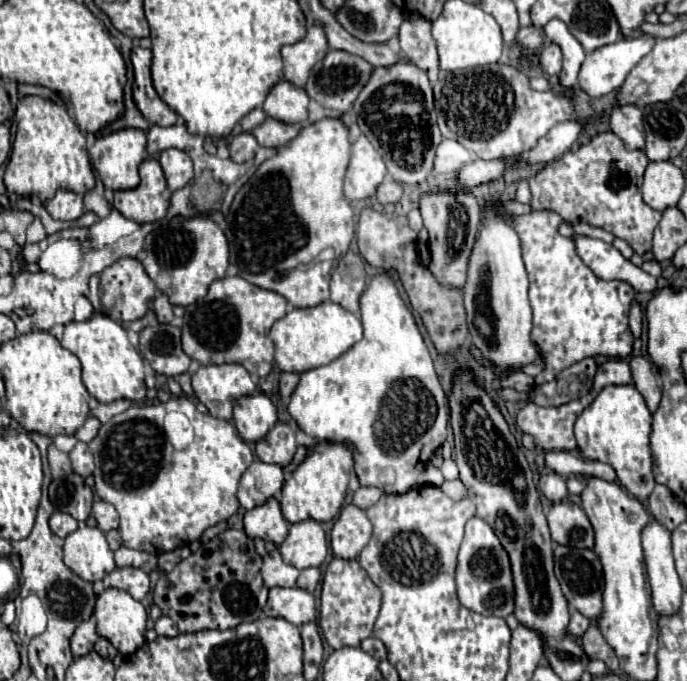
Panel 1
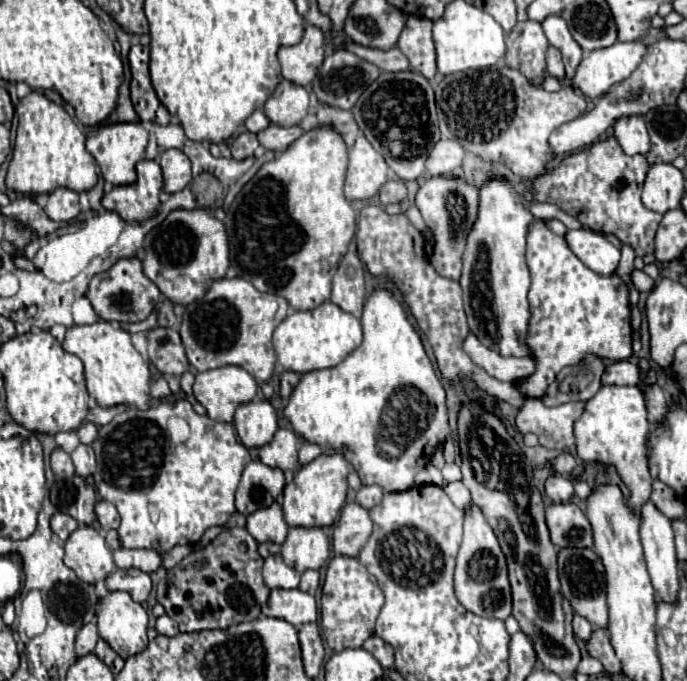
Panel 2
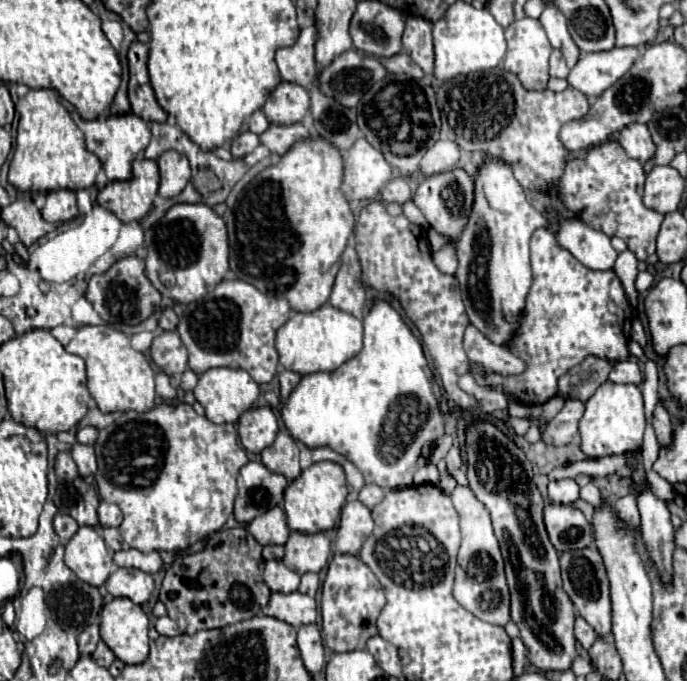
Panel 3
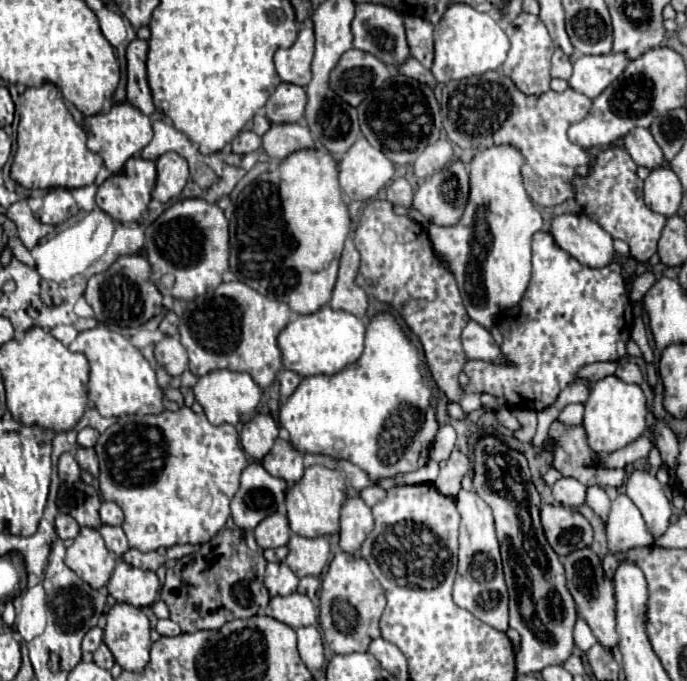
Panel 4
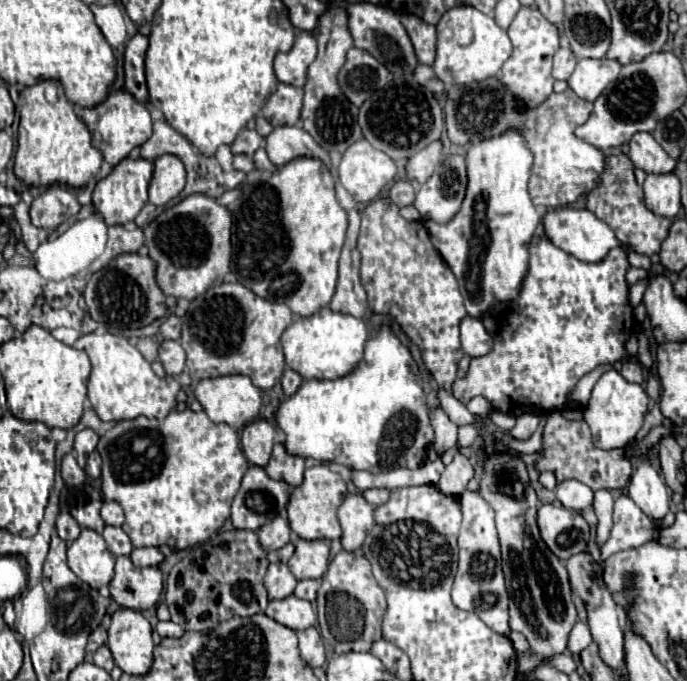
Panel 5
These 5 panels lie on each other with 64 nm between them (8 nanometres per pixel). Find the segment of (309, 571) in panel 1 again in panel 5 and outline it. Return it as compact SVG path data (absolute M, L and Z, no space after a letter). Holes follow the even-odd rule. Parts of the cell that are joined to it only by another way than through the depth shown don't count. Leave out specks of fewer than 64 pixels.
M300 580L296 590L294 590L294 594L298 598L306 598L306 600L314 602L316 600L316 592L318 592L318 584L320 584L320 580Z

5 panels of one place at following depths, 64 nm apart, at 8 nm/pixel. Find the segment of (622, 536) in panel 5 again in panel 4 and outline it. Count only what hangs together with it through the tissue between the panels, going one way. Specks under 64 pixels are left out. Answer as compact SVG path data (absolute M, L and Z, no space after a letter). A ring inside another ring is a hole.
M614 500L606 520L606 538L610 552L626 552L636 546L652 546L644 518L632 500Z

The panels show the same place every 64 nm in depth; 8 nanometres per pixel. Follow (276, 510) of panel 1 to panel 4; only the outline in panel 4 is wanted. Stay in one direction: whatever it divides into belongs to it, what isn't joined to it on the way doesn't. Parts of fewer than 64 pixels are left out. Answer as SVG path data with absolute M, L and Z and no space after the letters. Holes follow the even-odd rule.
M274 512L274 516L268 516L254 528L254 536L258 546L262 548L278 548L286 546L290 538L290 526L288 518L280 512Z

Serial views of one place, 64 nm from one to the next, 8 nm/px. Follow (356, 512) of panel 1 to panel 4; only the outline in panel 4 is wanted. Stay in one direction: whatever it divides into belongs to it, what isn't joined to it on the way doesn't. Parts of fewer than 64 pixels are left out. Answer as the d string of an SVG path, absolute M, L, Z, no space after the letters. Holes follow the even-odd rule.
M348 498L340 512L340 548L348 554L356 554L374 528L370 508L362 498Z

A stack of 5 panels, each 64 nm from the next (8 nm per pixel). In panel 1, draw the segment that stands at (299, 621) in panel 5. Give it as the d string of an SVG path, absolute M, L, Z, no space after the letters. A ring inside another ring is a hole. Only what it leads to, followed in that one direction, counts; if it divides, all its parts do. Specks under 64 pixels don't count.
M270 588L264 614L300 626L316 620L316 602L314 596L302 588Z

